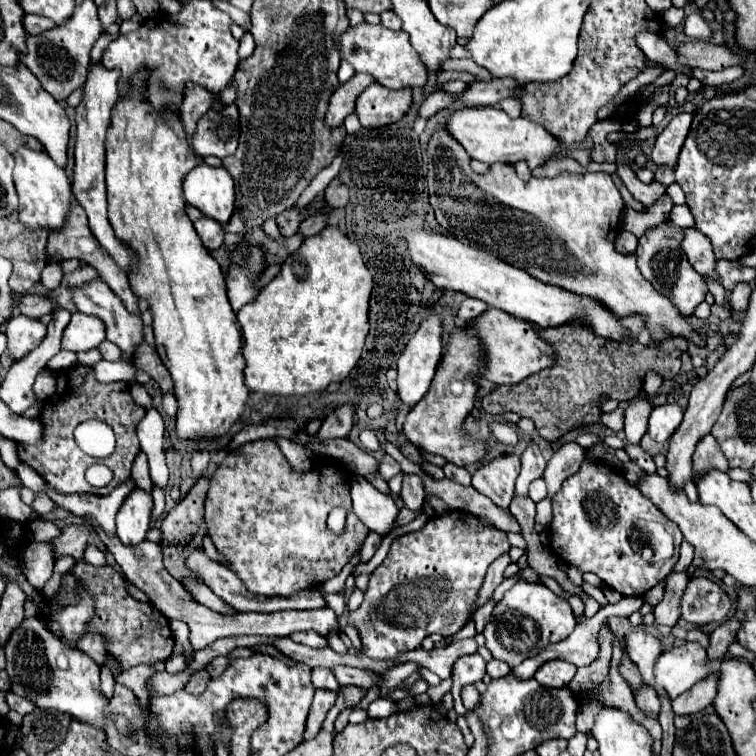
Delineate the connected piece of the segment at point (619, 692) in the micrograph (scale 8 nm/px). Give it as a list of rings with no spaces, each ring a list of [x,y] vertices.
[[[612,635],[612,660],[610,664],[610,670],[606,681],[598,687],[600,691],[600,703],[606,703],[606,707],[616,707],[616,709],[622,709],[624,713],[632,715],[634,723],[640,723],[648,729],[648,733],[654,737],[654,751],[658,753],[660,749],[660,739],[662,739],[662,729],[660,729],[660,723],[658,719],[648,719],[644,715],[644,711],[636,705],[634,701],[634,695],[628,687],[628,683],[620,677],[618,673],[618,663],[620,659],[626,655],[622,647],[620,647],[619,639]]]

